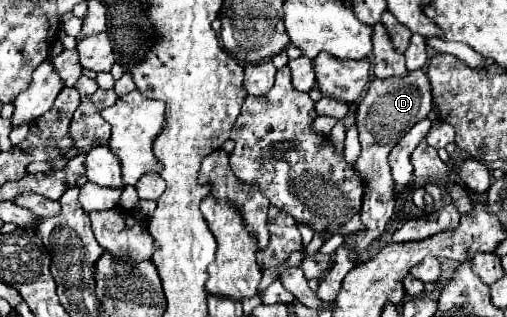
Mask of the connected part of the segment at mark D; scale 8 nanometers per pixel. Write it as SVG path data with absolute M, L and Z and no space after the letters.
M423 70L409 72L405 78L375 78L369 84L367 94L363 96L361 106L357 108L357 128L359 128L359 142L361 142L361 154L359 160L355 160L353 168L361 174L365 180L365 198L363 198L363 210L361 210L361 222L367 226L365 232L359 232L355 236L347 238L349 246L355 246L359 254L365 252L365 248L383 234L389 218L395 212L395 194L393 194L393 176L389 168L389 152L393 146L421 120L427 118L431 110L431 84Z

